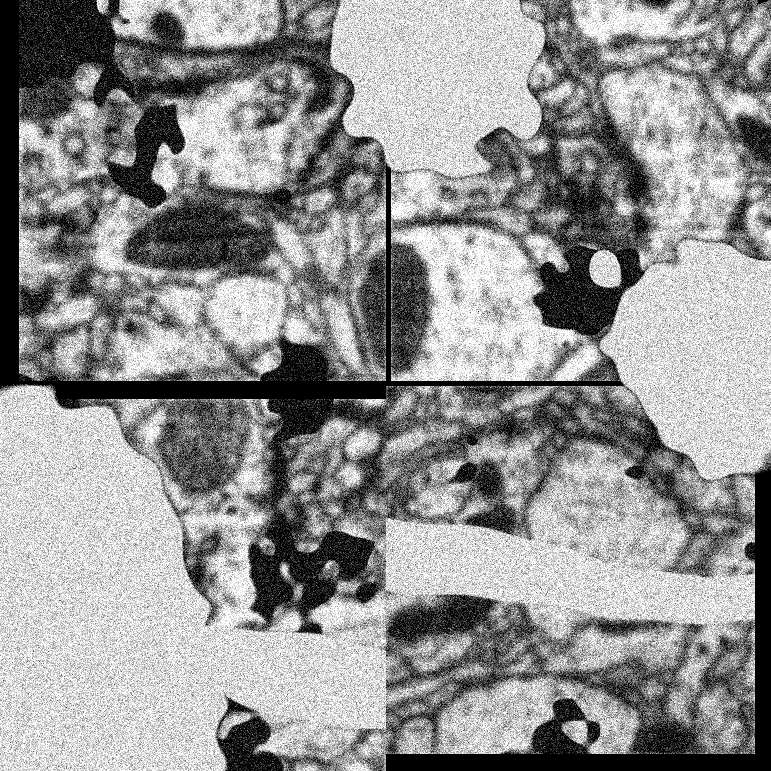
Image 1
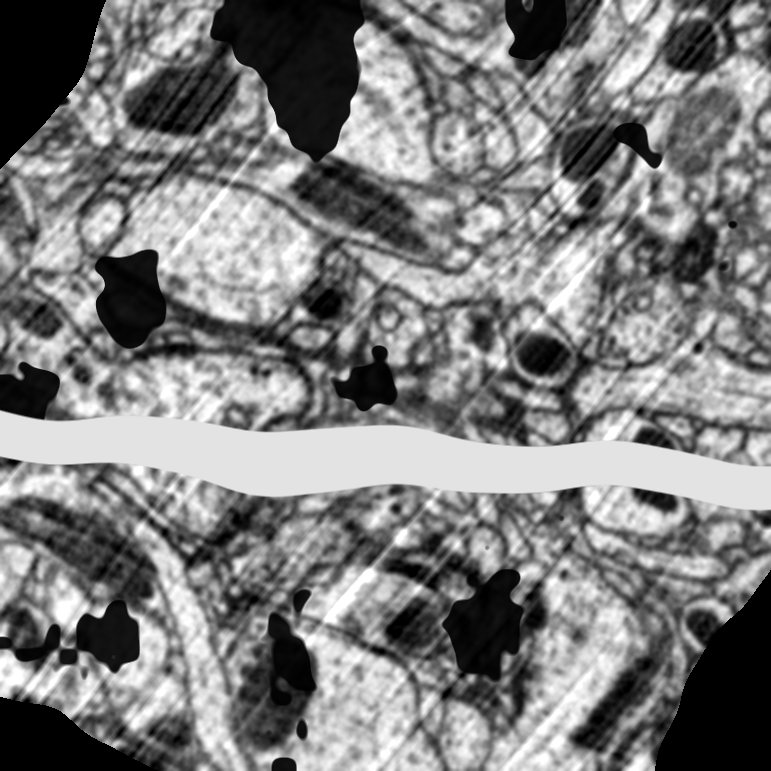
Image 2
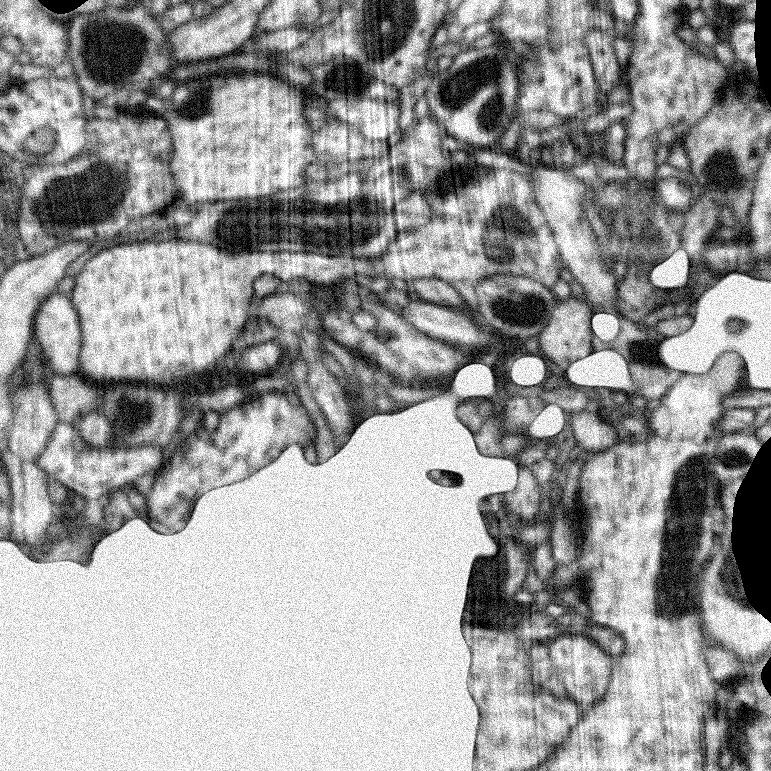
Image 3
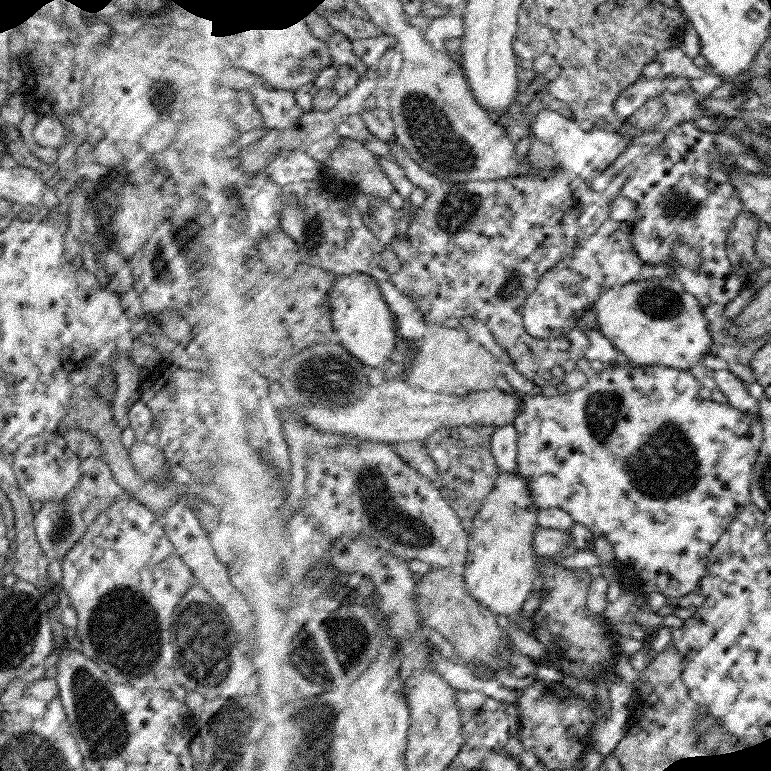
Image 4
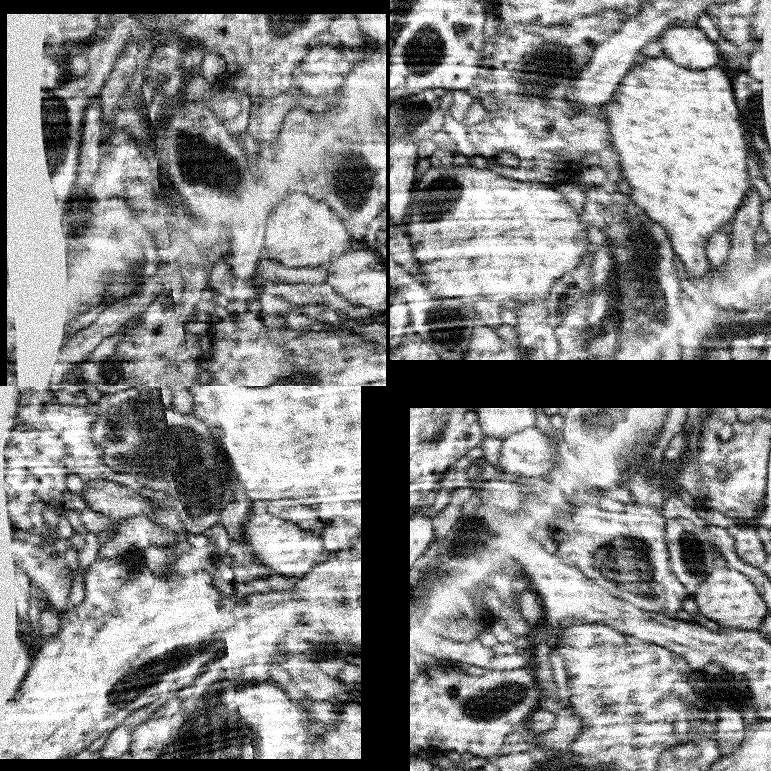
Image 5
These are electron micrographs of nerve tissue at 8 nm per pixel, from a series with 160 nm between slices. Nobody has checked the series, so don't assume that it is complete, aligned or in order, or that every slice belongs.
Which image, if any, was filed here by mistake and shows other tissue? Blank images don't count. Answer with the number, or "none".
4

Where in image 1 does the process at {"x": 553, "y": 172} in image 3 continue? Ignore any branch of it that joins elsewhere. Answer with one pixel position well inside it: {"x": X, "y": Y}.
{"x": 633, "y": 7}

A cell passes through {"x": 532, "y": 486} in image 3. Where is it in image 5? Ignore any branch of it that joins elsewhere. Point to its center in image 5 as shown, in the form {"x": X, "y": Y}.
{"x": 116, "y": 501}

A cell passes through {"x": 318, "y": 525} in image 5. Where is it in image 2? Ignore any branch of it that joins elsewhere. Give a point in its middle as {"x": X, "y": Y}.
{"x": 432, "y": 705}

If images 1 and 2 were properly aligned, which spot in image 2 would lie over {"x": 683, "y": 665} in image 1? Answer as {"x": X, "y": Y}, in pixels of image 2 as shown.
{"x": 386, "y": 240}

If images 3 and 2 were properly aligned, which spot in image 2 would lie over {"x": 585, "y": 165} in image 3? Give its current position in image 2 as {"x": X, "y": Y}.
{"x": 656, "y": 268}

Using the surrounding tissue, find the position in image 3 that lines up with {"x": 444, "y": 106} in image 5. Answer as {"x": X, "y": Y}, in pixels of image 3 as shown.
{"x": 107, "y": 115}

